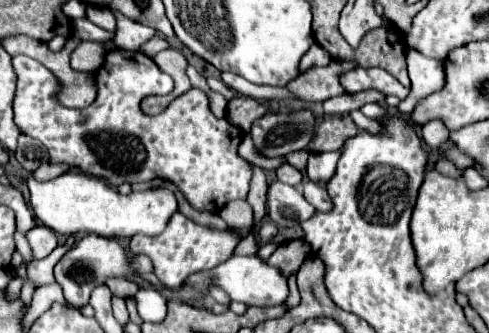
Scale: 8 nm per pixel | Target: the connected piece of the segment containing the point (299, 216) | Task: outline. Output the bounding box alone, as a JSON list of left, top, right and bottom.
[268,181,314,227]

